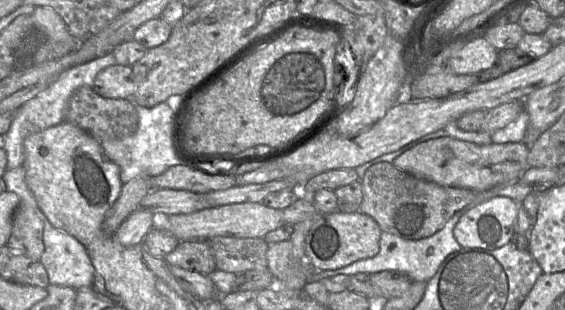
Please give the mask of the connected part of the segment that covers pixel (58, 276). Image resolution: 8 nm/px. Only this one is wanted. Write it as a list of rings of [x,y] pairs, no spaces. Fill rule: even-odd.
[[[22,202],[30,207],[43,222],[44,251],[40,262],[43,264],[49,284],[71,287],[75,290],[90,287],[94,279],[94,267],[85,247],[70,234],[55,228],[39,207]]]

